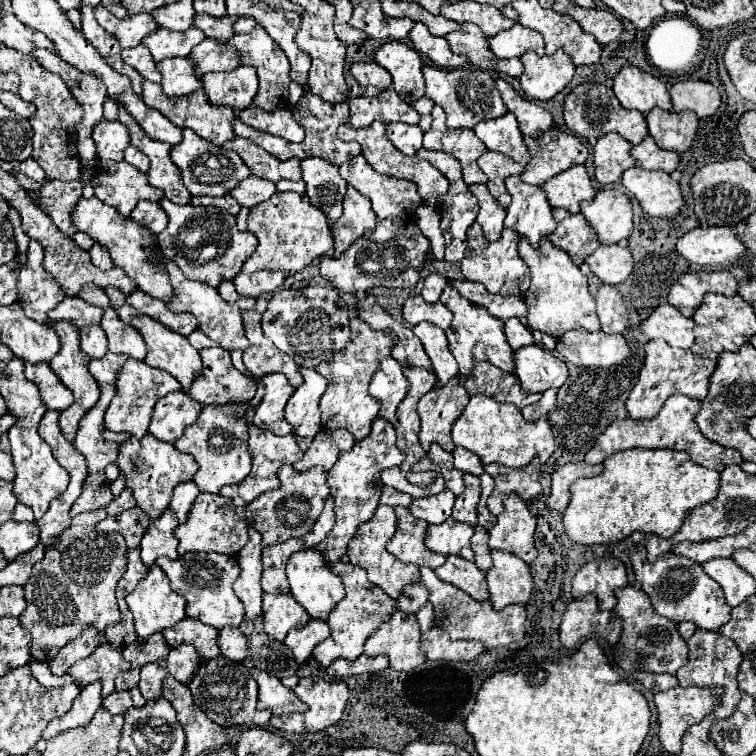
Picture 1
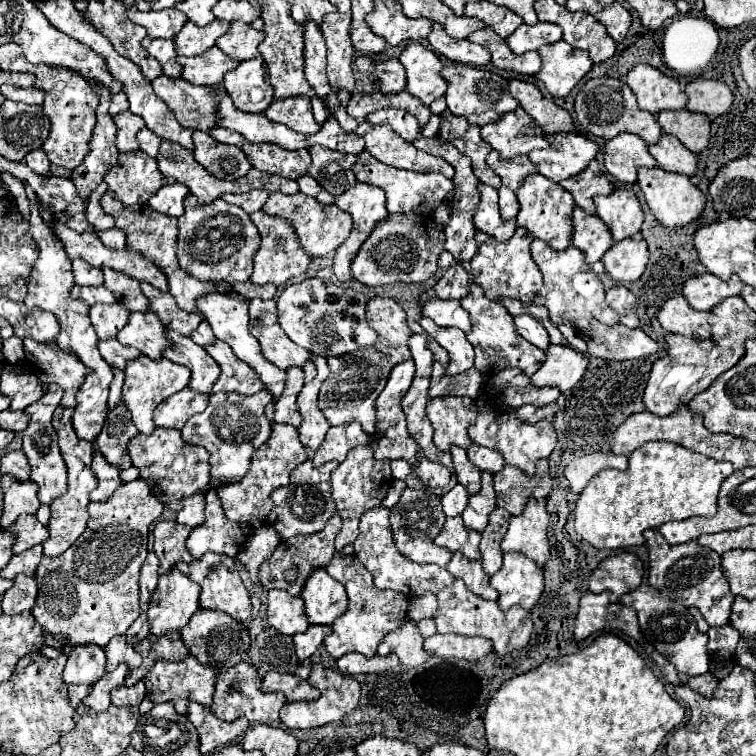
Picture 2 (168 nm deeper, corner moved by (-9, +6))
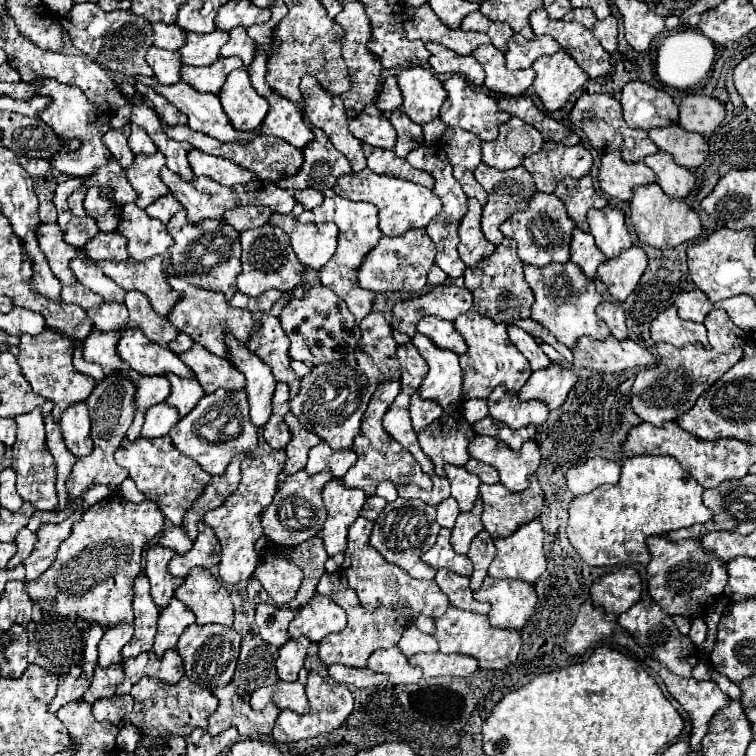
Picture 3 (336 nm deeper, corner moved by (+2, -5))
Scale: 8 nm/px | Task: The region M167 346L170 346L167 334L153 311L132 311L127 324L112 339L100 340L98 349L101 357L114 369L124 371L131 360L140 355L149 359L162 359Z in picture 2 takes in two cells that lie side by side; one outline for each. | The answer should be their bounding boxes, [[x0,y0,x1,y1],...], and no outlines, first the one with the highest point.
[[116,311,170,360],[98,337,142,371]]

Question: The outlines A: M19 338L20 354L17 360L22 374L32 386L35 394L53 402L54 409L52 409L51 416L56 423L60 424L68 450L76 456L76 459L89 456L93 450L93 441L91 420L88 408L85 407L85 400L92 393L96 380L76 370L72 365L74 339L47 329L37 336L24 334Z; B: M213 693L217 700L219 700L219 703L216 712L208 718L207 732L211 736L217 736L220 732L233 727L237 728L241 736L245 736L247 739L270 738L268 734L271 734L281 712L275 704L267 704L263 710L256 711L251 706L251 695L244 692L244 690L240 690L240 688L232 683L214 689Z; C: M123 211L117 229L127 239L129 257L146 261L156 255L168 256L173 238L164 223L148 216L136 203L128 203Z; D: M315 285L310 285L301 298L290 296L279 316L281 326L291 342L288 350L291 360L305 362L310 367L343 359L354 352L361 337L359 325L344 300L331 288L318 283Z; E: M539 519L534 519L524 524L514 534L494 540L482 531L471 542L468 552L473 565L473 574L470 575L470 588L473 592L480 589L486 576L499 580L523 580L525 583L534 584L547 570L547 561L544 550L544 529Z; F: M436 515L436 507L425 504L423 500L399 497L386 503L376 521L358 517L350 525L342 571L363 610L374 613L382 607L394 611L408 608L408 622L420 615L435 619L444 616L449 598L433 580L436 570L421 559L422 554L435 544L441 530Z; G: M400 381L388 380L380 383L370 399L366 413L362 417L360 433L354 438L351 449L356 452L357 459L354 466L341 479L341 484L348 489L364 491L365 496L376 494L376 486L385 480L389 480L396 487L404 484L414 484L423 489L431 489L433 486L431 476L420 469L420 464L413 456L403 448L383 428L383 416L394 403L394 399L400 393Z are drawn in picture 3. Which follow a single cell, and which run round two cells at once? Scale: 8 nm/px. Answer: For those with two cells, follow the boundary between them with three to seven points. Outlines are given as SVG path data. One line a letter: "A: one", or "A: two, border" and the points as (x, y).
A: two, border (84, 402), (79, 401), (69, 406), (62, 413), (59, 422)
B: one
C: one
D: one
E: two, border (494, 540), (495, 556), (489, 564), (487, 574)
F: two, border (373, 521), (368, 541), (388, 561), (402, 567), (413, 577), (432, 580)
G: one

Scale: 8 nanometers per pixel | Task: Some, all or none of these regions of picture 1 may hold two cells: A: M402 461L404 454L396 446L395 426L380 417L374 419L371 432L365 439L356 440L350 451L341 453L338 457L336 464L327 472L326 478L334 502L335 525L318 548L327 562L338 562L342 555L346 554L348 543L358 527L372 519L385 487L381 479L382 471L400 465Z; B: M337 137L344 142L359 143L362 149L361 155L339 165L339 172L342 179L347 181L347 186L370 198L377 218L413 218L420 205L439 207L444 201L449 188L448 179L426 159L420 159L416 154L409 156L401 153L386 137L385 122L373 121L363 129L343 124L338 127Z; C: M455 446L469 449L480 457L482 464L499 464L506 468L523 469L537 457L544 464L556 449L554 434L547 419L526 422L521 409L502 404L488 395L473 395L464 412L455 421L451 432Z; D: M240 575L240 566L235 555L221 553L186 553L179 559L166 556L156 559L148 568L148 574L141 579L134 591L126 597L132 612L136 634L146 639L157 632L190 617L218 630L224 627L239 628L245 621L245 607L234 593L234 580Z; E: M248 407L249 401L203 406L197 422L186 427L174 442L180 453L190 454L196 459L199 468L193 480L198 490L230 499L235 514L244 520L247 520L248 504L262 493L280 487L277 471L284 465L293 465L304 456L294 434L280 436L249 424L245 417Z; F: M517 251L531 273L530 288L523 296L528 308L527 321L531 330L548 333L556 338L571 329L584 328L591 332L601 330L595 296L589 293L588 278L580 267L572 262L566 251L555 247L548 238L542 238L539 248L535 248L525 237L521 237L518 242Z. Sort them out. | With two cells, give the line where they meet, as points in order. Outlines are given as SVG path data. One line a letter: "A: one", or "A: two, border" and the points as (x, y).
A: one
B: two, border (361, 154), (379, 172), (413, 181), (417, 186), (417, 193), (423, 203)
C: one
D: two, border (155, 563), (166, 575), (173, 590), (185, 600), (184, 611), (187, 616)
E: two, border (249, 424), (248, 450), (251, 455), (250, 470), (241, 481), (225, 485), (219, 493)
F: one

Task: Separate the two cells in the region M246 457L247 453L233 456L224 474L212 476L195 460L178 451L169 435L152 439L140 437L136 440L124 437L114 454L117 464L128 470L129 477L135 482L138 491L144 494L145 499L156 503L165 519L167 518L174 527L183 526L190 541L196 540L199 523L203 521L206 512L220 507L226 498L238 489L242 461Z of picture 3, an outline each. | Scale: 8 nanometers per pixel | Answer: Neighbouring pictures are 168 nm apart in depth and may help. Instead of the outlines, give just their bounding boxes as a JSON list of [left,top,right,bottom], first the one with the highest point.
[[114,435,212,527],[183,453,247,541]]

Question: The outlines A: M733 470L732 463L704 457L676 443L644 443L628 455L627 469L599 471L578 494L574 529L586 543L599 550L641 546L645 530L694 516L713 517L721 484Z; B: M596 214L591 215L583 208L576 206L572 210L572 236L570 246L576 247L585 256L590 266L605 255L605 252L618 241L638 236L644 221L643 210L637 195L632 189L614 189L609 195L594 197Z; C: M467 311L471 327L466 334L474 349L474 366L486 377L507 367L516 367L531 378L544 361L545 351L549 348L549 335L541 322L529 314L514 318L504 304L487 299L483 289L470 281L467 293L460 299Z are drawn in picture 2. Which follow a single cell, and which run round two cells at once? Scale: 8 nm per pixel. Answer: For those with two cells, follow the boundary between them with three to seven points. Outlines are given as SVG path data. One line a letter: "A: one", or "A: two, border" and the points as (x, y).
A: one
B: two, border (595, 214), (604, 222), (614, 242)
C: two, border (514, 318), (516, 330), (544, 352)

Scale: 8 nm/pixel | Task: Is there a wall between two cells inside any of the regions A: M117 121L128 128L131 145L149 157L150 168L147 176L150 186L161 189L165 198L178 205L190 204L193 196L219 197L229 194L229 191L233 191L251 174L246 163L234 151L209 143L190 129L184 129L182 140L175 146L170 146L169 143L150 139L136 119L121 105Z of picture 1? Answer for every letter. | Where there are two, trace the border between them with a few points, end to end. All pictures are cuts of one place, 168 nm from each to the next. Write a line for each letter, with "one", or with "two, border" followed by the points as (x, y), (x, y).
A: two, border (171, 146), (169, 152), (171, 160), (177, 167), (183, 184), (192, 196)

